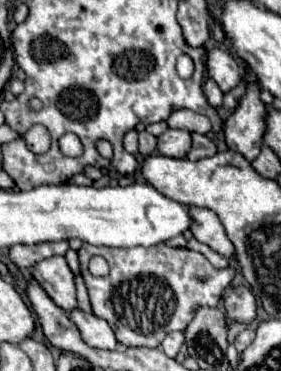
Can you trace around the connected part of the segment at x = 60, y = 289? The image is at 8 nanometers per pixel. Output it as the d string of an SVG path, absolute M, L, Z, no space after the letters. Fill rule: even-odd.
M53 256L37 262L31 274L59 308L63 308L65 312L71 312L77 308L73 272L69 270L63 256Z

